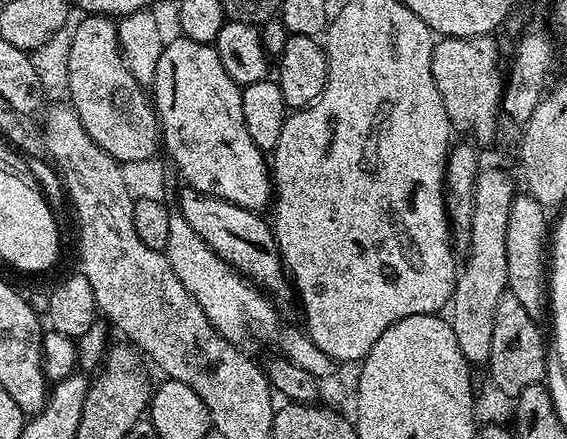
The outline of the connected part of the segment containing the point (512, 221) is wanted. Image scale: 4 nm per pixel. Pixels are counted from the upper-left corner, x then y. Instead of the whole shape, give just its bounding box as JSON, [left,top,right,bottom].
[507,192,551,320]

